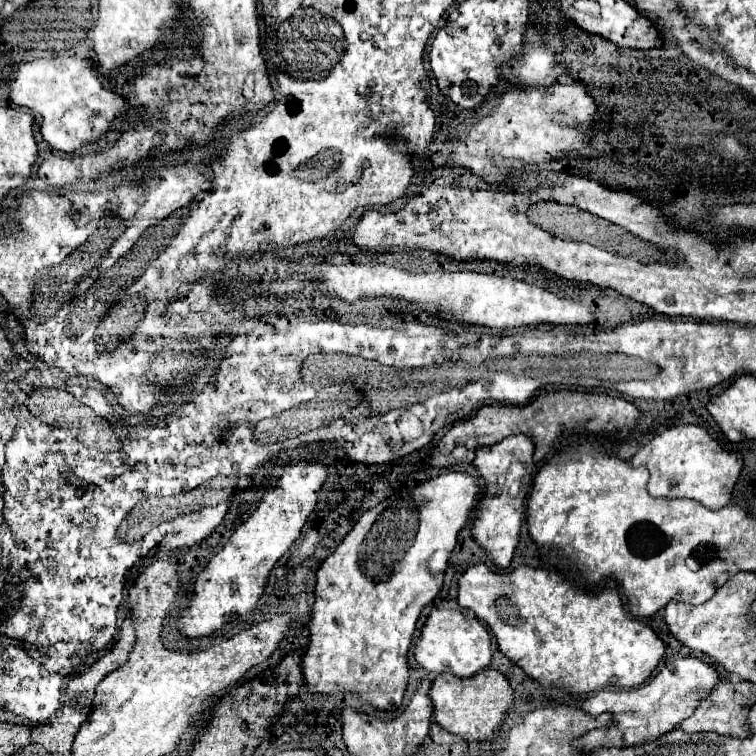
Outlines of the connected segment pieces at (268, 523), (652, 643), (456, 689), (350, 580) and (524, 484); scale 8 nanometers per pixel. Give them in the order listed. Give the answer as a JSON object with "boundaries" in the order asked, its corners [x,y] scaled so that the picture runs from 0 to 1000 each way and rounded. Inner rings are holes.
{"boundaries":[[[[394,612],[376,620],[370,636],[352,649],[333,684],[307,705],[294,729],[262,761],[251,803],[238,816],[238,835],[243,840],[278,840],[302,824],[307,813],[325,813],[339,803],[357,753],[397,708],[399,694],[421,663],[429,634],[431,623],[426,623],[423,612]]],[[[632,745],[619,750],[606,769],[606,800],[624,806],[630,816],[651,832],[661,861],[720,909],[733,906],[754,917],[796,914],[803,907],[812,914],[833,911],[852,903],[878,866],[878,851],[868,837],[857,827],[825,811],[811,767],[804,767],[803,778],[794,784],[783,784],[783,790],[778,790],[762,774],[743,766],[730,750],[688,747],[683,753],[653,758],[646,747]]],[[[640,885],[622,898],[608,898],[595,890],[582,890],[571,901],[569,927],[574,933],[574,948],[582,962],[590,967],[608,972],[619,980],[643,980],[653,978],[653,967],[659,967],[667,943],[677,933],[677,909],[672,898],[659,885]]],[[[593,623],[553,639],[529,655],[508,660],[471,689],[466,702],[421,753],[418,798],[410,819],[410,853],[399,874],[407,911],[415,917],[468,914],[479,927],[503,940],[519,940],[532,930],[540,906],[537,866],[550,835],[550,821],[556,808],[585,779],[593,737],[608,700],[619,692],[632,652],[635,642],[624,628]]],[[[685,573],[677,578],[664,581],[648,591],[632,591],[627,615],[632,618],[635,628],[643,634],[643,647],[632,665],[630,689],[624,694],[627,713],[646,726],[656,750],[672,750],[680,734],[680,726],[688,716],[688,697],[696,684],[696,655],[704,642],[704,628],[709,612],[704,607],[706,583],[696,573]]]]}

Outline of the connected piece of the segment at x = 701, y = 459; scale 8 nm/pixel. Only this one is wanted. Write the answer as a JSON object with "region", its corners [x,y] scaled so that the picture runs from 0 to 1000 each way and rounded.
{"region":[[[894,562],[854,586],[839,604],[836,618],[857,618],[860,634],[856,647],[862,657],[907,657],[926,663],[937,673],[955,673],[976,636],[981,607],[974,599],[958,597],[934,567],[923,562]]]}

